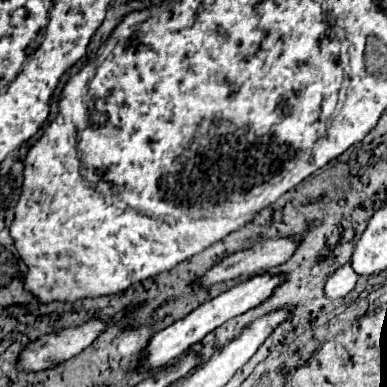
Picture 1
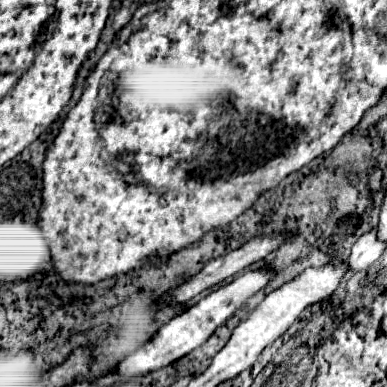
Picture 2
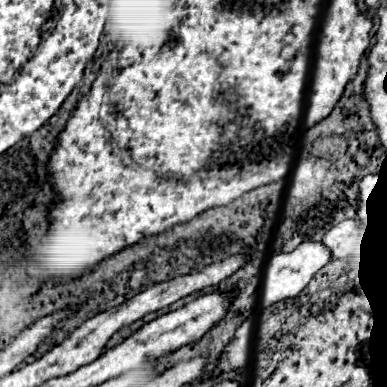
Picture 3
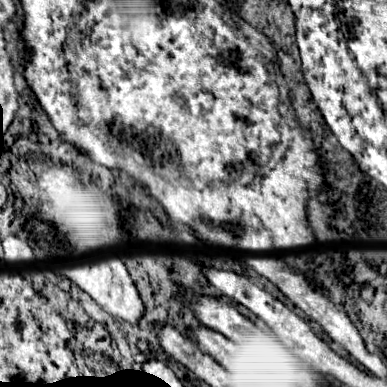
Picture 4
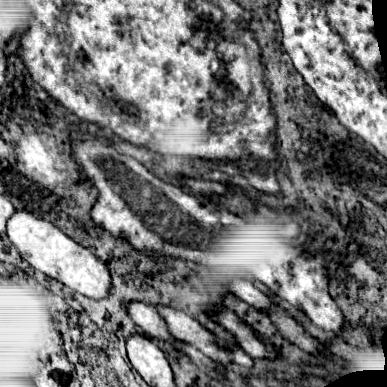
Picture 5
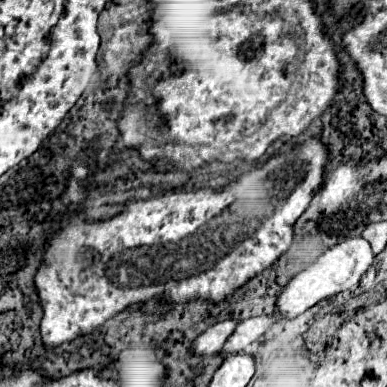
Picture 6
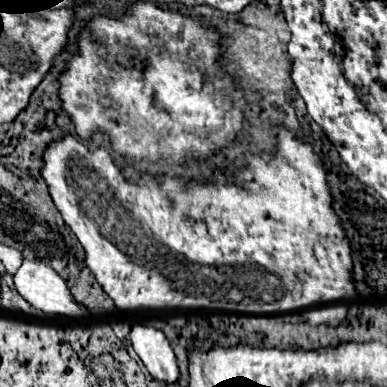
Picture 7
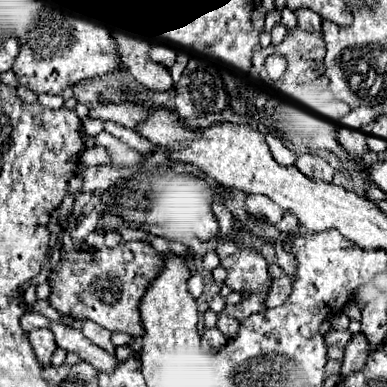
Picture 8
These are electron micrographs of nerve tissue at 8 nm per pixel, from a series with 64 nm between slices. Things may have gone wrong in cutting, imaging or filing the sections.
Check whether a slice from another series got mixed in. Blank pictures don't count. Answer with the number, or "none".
8

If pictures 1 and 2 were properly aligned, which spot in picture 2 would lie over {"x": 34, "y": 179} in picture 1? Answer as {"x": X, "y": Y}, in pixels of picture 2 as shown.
{"x": 50, "y": 169}

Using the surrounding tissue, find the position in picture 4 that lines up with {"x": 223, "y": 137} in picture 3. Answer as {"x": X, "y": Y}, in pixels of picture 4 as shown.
{"x": 176, "y": 143}

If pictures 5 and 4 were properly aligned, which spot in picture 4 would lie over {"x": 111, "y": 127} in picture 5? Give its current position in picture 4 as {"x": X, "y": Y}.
{"x": 128, "y": 158}

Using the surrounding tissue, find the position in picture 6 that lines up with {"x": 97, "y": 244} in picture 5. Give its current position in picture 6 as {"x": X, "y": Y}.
{"x": 279, "y": 270}

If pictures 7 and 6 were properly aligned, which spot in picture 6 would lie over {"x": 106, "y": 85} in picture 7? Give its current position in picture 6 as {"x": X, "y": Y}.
{"x": 279, "y": 74}

